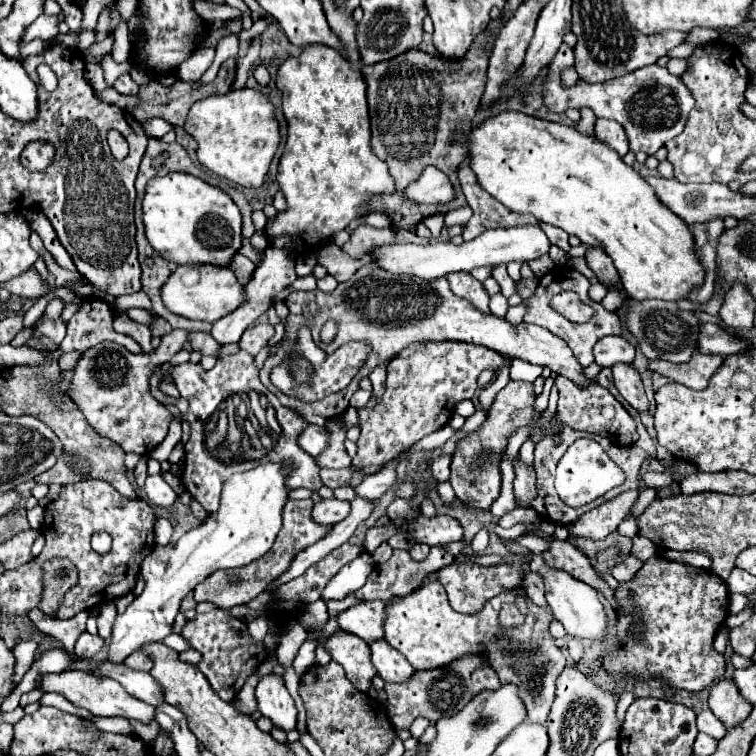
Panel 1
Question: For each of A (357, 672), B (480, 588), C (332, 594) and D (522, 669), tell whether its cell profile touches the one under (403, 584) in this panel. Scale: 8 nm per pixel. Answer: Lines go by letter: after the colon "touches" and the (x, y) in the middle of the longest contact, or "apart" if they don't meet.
A: touches (331, 635)
B: touches (444, 566)
C: touches (356, 590)
D: touches (405, 596)

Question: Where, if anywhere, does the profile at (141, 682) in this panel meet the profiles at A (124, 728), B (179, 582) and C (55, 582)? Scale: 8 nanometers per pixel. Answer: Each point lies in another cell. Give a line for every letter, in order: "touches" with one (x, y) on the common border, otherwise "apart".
A: apart
B: touches (114, 663)
C: apart

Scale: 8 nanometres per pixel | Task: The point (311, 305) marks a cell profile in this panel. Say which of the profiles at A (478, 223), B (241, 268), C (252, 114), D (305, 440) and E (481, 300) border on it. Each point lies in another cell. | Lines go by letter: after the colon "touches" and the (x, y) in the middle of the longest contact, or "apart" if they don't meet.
A: apart
B: apart
C: apart
D: touches (315, 424)
E: touches (465, 298)

